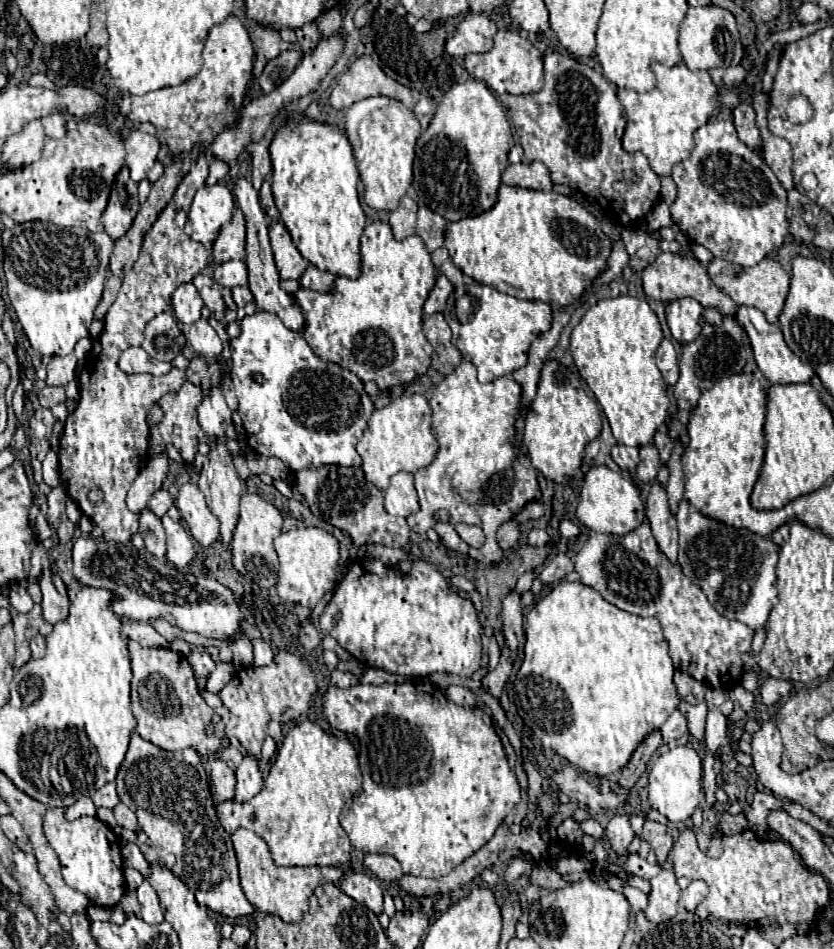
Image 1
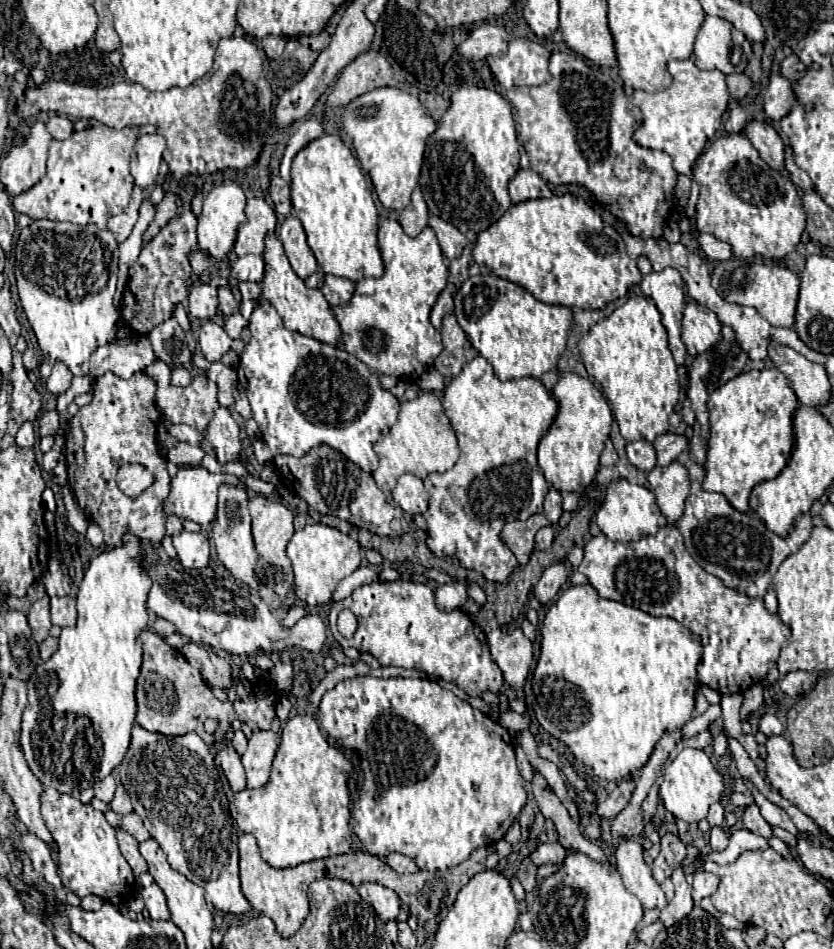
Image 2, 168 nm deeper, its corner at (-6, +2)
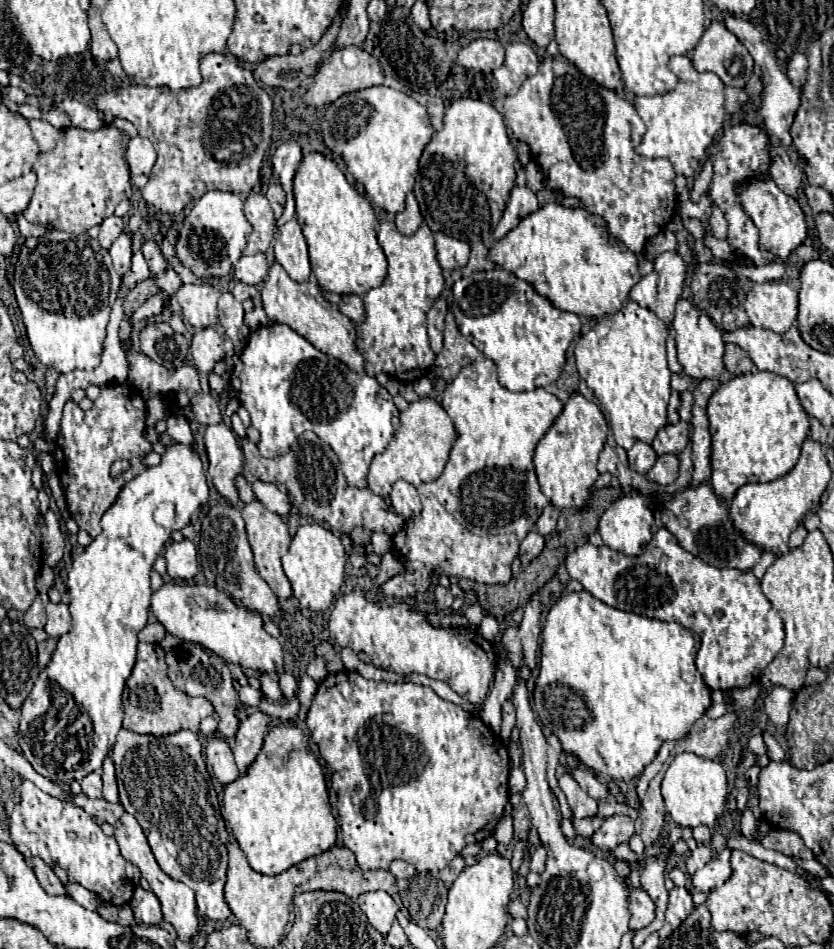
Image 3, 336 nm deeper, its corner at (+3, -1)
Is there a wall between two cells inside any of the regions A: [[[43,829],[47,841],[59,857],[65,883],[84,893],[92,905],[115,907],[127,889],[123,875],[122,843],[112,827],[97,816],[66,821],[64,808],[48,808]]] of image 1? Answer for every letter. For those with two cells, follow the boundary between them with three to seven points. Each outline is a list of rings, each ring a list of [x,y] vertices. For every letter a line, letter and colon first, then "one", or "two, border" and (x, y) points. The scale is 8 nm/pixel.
A: one

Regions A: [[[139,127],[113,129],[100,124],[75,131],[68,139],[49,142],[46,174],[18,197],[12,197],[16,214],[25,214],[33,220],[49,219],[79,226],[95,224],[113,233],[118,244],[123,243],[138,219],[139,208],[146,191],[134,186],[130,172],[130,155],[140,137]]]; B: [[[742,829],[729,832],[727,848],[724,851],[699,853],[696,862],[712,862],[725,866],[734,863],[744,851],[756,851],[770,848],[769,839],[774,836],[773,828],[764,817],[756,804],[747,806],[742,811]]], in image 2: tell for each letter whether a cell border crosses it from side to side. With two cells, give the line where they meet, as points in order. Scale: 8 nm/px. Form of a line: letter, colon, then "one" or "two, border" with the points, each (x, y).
A: two, border (134, 186), (124, 209), (114, 214), (106, 222), (106, 227)
B: two, border (743, 828), (748, 828), (767, 840)

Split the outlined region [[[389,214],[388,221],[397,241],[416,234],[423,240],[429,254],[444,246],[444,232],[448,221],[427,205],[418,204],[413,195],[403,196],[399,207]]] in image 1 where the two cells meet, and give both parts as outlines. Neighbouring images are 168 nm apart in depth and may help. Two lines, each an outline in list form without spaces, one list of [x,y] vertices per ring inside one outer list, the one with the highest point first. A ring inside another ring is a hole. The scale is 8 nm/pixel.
[[[409,194],[401,198],[399,207],[389,212],[390,219],[388,221],[397,241],[416,234],[417,210],[418,202],[413,195]]]
[[[418,204],[415,232],[423,240],[429,254],[444,246],[446,223],[448,221],[443,216],[429,209],[427,205]]]

